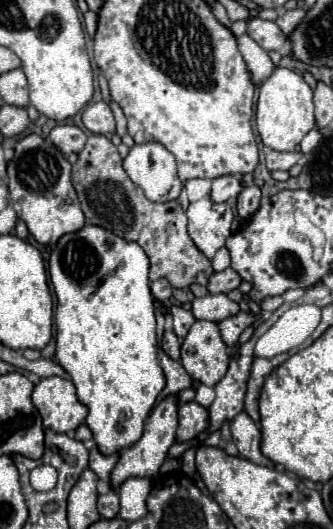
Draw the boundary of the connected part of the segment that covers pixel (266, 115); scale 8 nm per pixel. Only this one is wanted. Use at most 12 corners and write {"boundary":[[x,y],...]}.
{"boundary":[[284,67],[262,83],[256,129],[294,151],[314,129],[312,89]]}

